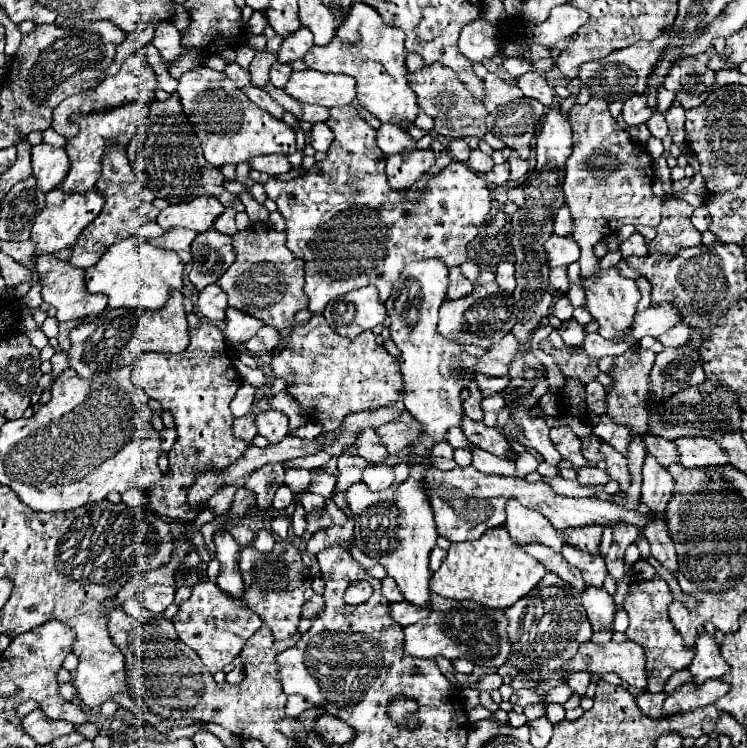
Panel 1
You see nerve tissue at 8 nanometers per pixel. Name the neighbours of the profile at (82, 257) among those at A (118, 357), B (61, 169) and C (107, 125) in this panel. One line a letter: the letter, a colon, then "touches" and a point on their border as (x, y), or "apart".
A: apart
B: apart
C: touches (104, 157)

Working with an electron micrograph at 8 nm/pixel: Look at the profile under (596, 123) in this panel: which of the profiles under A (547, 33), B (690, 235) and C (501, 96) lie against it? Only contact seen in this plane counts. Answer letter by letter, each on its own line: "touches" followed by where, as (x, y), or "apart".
A: apart
B: touches (661, 213)
C: apart

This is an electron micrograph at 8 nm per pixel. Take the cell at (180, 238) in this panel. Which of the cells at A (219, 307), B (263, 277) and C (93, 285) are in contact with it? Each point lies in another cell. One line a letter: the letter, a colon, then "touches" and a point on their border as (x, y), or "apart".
A: apart
B: apart
C: touches (162, 248)

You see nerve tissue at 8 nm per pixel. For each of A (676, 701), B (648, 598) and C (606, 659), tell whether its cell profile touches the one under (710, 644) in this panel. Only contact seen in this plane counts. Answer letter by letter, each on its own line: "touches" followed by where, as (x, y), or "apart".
A: touches (709, 679)
B: touches (693, 656)
C: apart

